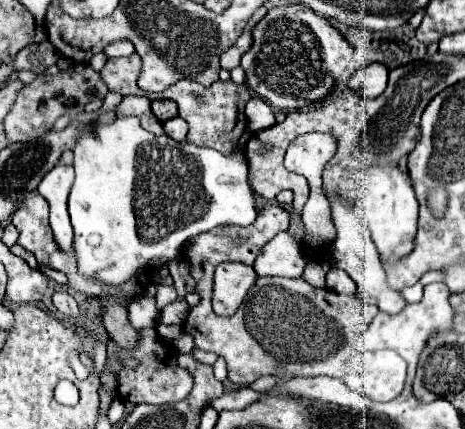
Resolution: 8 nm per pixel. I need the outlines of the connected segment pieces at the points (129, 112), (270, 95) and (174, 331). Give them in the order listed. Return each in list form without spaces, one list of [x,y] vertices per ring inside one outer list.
[[[126,96],[116,106],[118,116],[138,116],[142,126],[150,130],[152,134],[164,134],[162,124],[156,120],[156,116],[150,110],[150,100],[146,96]]]
[[[288,4],[268,10],[268,14],[254,26],[252,46],[242,56],[240,66],[246,72],[246,84],[260,98],[264,98],[272,108],[290,112],[290,110],[302,110],[312,102],[324,98],[328,90],[334,86],[334,82],[340,78],[340,74],[346,70],[346,66],[350,64],[352,52],[354,50],[346,42],[346,38],[326,18],[314,14],[306,4]]]
[[[159,324],[156,326],[156,332],[166,342],[172,342],[172,340],[176,340],[182,334],[182,328],[178,325]]]

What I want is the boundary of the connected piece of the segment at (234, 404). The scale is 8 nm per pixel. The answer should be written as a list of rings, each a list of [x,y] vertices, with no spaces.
[[[242,388],[242,390],[236,390],[236,392],[224,392],[210,406],[214,406],[218,412],[222,412],[222,410],[240,410],[240,408],[250,406],[252,402],[258,402],[260,396],[262,396],[260,392],[254,392],[250,388]]]

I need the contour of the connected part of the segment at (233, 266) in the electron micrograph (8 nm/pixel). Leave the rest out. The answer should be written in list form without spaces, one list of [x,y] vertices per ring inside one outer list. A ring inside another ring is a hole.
[[[238,262],[220,264],[216,268],[214,278],[214,312],[220,316],[232,316],[238,308],[248,290],[256,284],[256,270],[252,266],[244,266]]]

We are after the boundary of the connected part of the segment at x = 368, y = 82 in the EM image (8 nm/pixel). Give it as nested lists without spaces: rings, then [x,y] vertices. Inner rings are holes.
[[[372,62],[354,72],[354,76],[350,78],[350,88],[356,90],[362,98],[372,100],[384,92],[386,82],[388,82],[388,68],[384,64]]]

